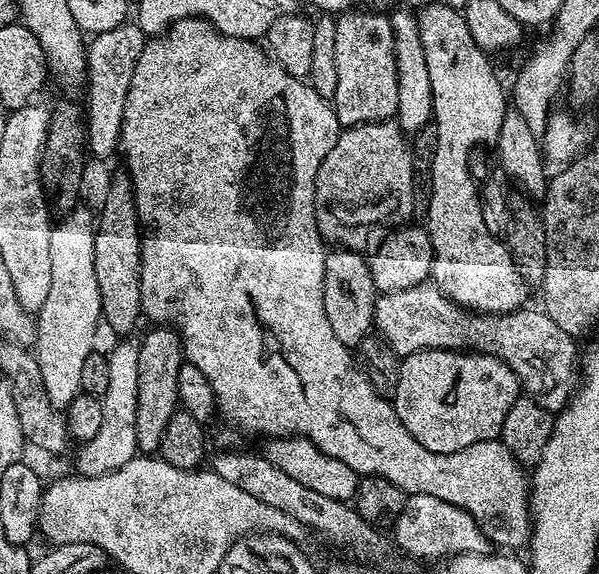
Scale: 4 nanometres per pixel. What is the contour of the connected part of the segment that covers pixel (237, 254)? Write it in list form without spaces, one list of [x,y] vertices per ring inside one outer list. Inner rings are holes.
[[[182,19],[181,21],[168,27],[161,35],[148,38],[143,45],[141,57],[137,57],[137,69],[133,69],[133,79],[129,85],[129,93],[125,101],[125,111],[123,113],[123,124],[119,133],[118,150],[123,151],[123,159],[125,170],[131,181],[131,190],[135,193],[135,212],[139,215],[139,222],[144,228],[151,230],[151,235],[144,234],[143,241],[143,256],[141,257],[141,305],[143,306],[142,314],[147,315],[155,325],[166,325],[174,329],[179,335],[179,340],[183,342],[183,357],[184,360],[193,365],[197,365],[197,369],[201,369],[201,373],[205,373],[205,377],[209,381],[209,385],[215,394],[215,406],[218,414],[223,414],[223,419],[227,423],[232,423],[239,431],[244,431],[247,435],[263,435],[262,437],[286,437],[289,435],[299,435],[302,439],[313,441],[313,445],[317,445],[317,449],[321,449],[321,453],[325,453],[329,457],[337,457],[337,461],[345,461],[345,465],[349,465],[349,469],[356,471],[361,477],[364,475],[376,475],[377,477],[385,477],[385,481],[393,481],[393,485],[397,485],[408,495],[428,495],[429,497],[441,497],[441,501],[449,501],[453,505],[457,505],[463,511],[469,512],[476,521],[479,522],[480,529],[483,530],[483,535],[487,539],[488,544],[497,546],[499,549],[515,549],[511,547],[528,546],[531,537],[531,501],[529,498],[529,479],[525,474],[524,468],[518,461],[509,453],[509,449],[499,439],[490,439],[489,441],[481,441],[469,445],[465,449],[461,449],[452,455],[445,453],[429,453],[429,449],[425,449],[425,445],[421,445],[421,441],[417,441],[417,437],[413,437],[413,433],[409,433],[409,429],[405,429],[405,425],[401,425],[401,417],[397,417],[395,412],[395,404],[388,396],[380,395],[379,391],[373,384],[368,381],[366,374],[357,364],[351,360],[352,352],[341,341],[337,341],[337,336],[333,334],[333,325],[329,325],[329,317],[325,317],[325,297],[323,296],[323,282],[325,281],[325,257],[327,256],[328,248],[325,246],[325,241],[319,236],[317,229],[317,217],[315,216],[315,182],[317,181],[317,169],[321,169],[321,161],[325,161],[325,153],[329,153],[329,149],[333,149],[333,145],[337,145],[337,137],[339,136],[341,125],[335,116],[335,108],[328,100],[321,97],[321,93],[317,93],[312,89],[310,82],[298,79],[289,74],[279,63],[275,62],[274,58],[258,42],[249,39],[238,39],[232,35],[222,35],[221,32],[215,30],[210,23],[205,19]]]

